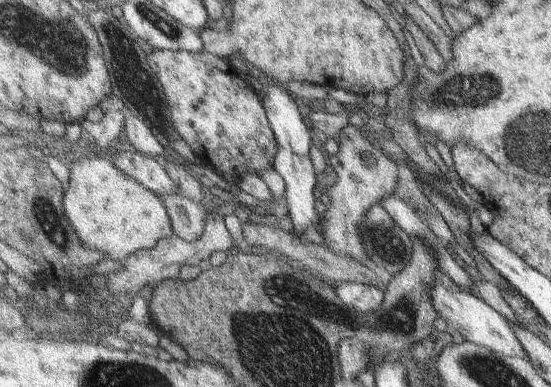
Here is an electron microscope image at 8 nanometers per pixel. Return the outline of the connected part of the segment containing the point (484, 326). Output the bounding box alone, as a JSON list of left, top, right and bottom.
[433,282,534,364]

